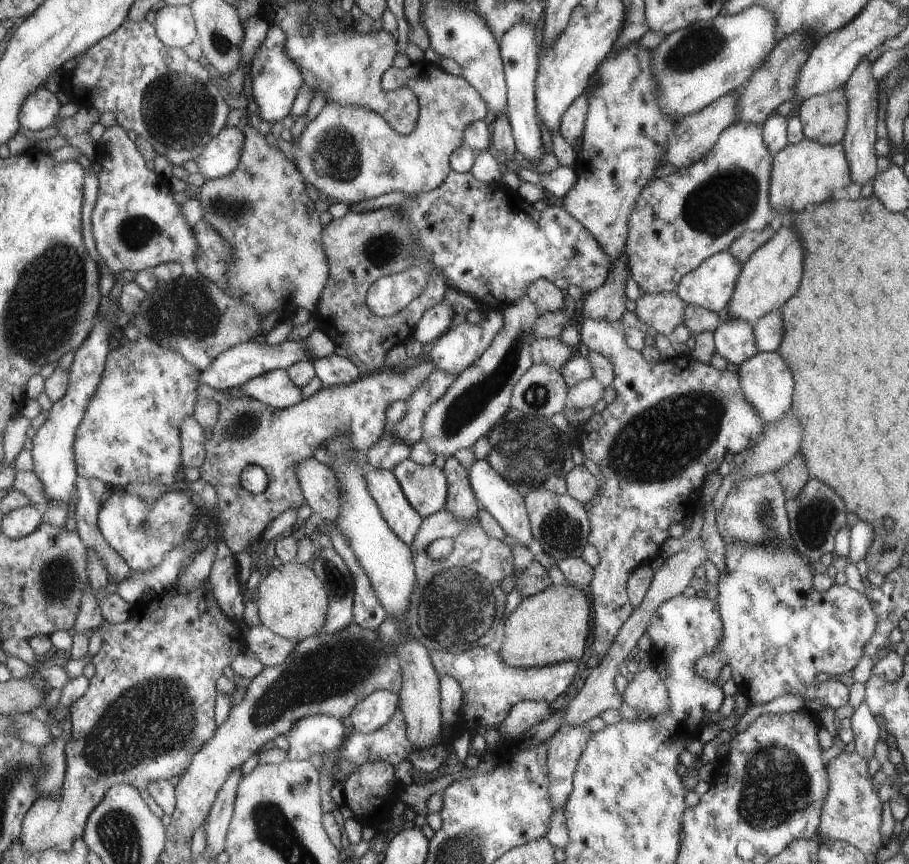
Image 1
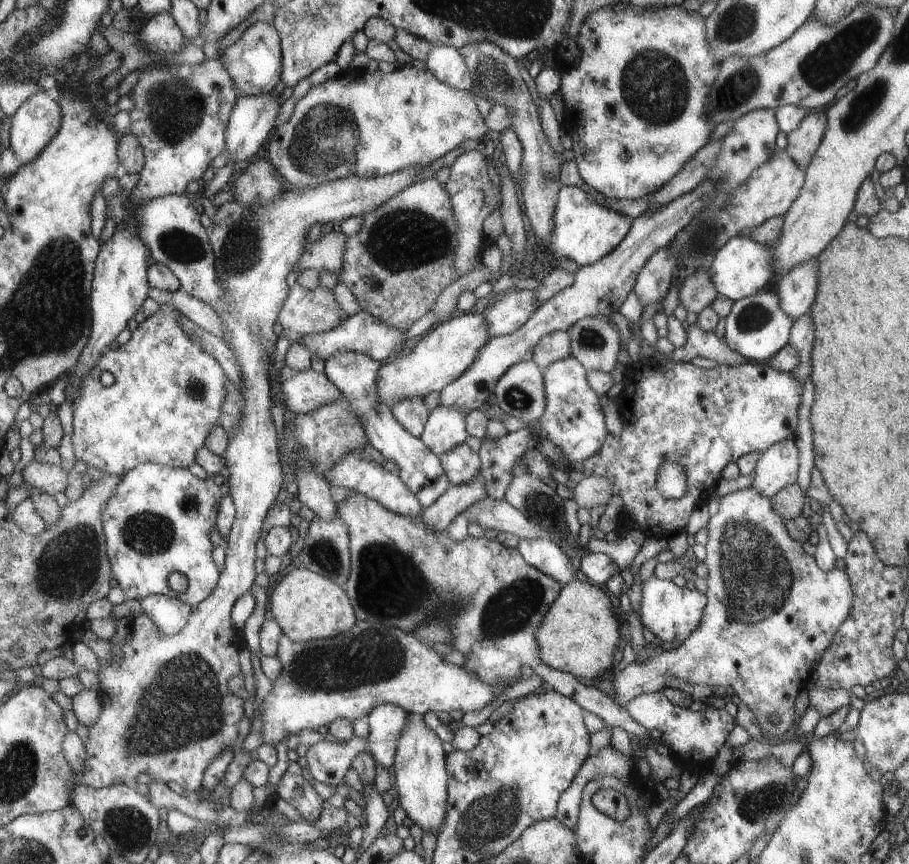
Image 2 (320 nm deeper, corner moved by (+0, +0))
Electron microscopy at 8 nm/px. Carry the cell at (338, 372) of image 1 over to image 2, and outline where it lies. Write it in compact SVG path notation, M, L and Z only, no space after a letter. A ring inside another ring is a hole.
M341 351L326 360L326 375L342 390L352 405L352 410L364 421L369 443L399 467L400 477L419 497L425 508L434 505L450 489L452 484L445 472L441 457L429 448L422 437L416 437L393 414L392 408L380 403L378 372L381 362L368 354Z

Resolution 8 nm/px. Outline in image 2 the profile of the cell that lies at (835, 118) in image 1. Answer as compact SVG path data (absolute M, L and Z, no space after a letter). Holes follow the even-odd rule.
M823 110L808 111L797 128L786 134L786 153L803 169L810 163L827 126L827 114Z

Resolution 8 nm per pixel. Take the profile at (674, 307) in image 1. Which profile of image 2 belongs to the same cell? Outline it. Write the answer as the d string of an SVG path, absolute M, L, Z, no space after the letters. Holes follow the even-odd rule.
M705 270L687 273L679 288L678 304L686 312L698 313L717 296L714 284Z

